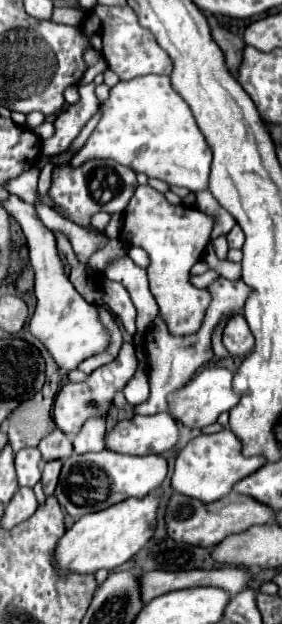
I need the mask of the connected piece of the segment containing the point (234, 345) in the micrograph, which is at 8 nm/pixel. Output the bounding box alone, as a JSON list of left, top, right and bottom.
[223,314,255,356]

